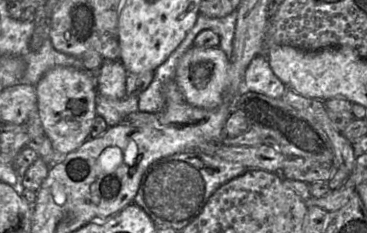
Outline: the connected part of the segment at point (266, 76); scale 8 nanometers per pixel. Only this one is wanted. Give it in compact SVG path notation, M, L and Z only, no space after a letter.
M266 55L255 56L244 76L244 89L273 98L282 97L287 86L275 75Z

